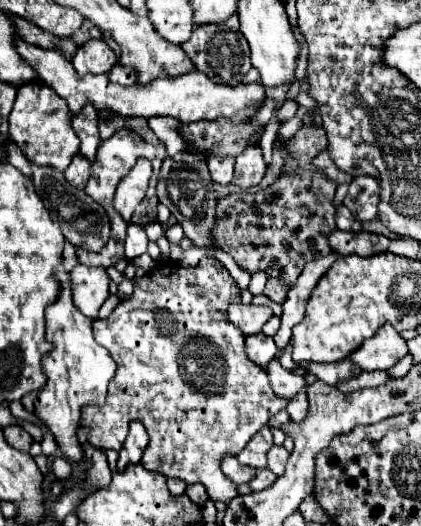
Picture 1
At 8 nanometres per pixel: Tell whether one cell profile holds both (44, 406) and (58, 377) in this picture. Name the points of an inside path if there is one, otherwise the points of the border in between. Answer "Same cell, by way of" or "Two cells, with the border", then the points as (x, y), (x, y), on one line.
Same cell, by way of (45, 409), (58, 403)

